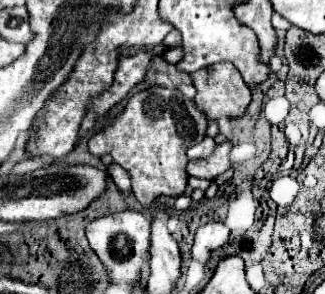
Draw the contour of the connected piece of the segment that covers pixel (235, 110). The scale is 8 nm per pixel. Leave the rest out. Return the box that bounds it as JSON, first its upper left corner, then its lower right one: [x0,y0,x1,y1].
[191,62,251,120]

